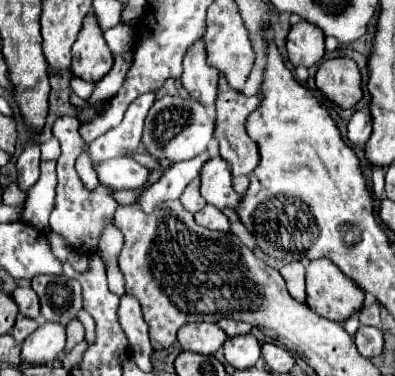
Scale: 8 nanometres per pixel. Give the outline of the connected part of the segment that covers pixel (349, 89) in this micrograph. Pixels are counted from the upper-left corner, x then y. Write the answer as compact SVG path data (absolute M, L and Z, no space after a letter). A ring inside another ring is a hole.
M327 59L319 65L315 75L317 89L341 109L353 107L361 97L361 75L351 59Z

